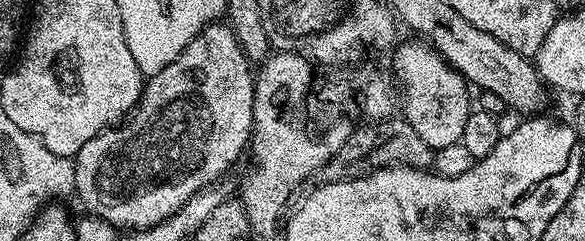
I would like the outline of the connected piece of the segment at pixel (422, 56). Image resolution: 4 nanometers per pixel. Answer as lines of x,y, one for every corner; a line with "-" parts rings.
421,40
413,41
417,42
402,41
396,47
398,50
393,58
392,73
403,95
404,119
415,128
420,139
436,152
461,141
467,116
471,112
471,105
469,106
471,86
454,66
449,65
433,49
432,45

